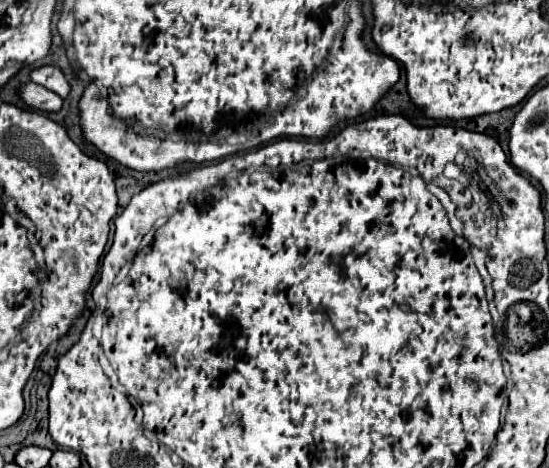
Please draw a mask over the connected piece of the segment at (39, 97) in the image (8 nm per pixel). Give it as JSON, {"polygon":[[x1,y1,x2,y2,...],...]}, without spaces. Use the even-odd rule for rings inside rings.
{"polygon":[[35,83,23,85,21,87,21,97,27,105,31,105,39,111,47,111,47,113,57,113,63,105,63,99,57,93,45,89,41,85,35,85]]}

